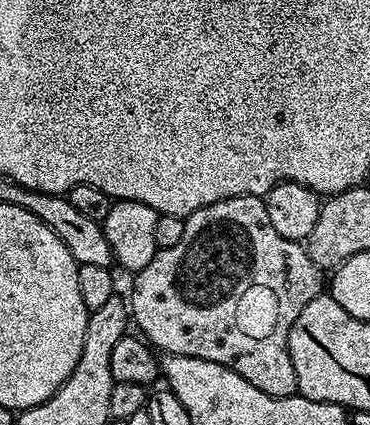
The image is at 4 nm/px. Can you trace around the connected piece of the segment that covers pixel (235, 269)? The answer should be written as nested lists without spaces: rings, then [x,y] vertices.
[[[241,194],[220,200],[192,212],[185,219],[180,241],[172,244],[172,248],[155,252],[152,260],[148,260],[148,268],[133,275],[134,287],[128,293],[128,305],[133,325],[138,325],[137,333],[163,355],[196,356],[224,364],[224,368],[240,372],[248,384],[273,398],[298,393],[288,336],[296,316],[323,293],[323,271],[308,256],[303,243],[284,240],[284,236],[272,228],[268,208],[259,195]]]

